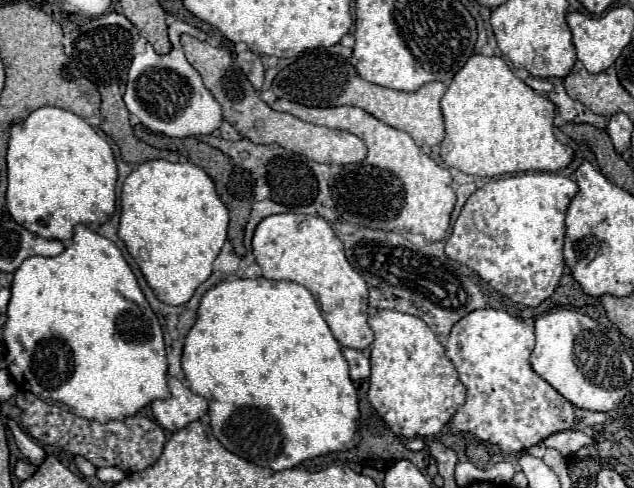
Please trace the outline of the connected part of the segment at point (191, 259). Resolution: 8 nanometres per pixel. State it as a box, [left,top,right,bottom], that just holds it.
[119,160,229,304]

